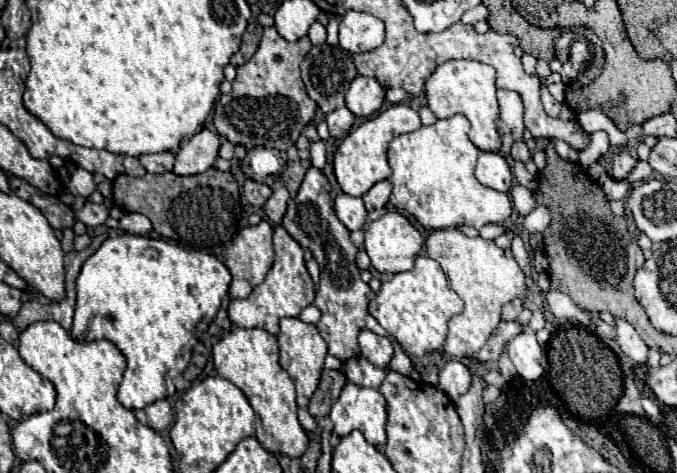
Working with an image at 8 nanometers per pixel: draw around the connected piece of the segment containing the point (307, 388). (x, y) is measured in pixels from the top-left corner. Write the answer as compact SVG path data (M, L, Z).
M282 318L280 320L278 342L280 342L280 364L290 374L290 378L294 380L294 386L296 386L296 402L300 408L306 408L310 402L310 396L318 388L320 374L324 368L324 358L328 354L328 346L326 346L324 338L320 336L318 328L314 324L302 322L300 318Z

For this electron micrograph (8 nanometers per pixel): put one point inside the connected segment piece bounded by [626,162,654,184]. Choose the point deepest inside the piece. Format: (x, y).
(642, 171)

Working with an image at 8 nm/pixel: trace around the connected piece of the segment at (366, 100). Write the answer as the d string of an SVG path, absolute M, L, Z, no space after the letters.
M356 76L346 92L346 106L354 116L370 116L384 104L384 88L376 78Z

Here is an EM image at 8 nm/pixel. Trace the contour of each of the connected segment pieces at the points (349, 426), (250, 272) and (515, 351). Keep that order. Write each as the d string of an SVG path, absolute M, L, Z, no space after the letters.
M346 382L340 398L330 410L330 420L338 436L360 430L364 438L374 444L386 444L386 398L380 390L356 386Z
M262 220L258 226L246 226L234 238L224 260L232 274L230 298L248 298L252 288L258 286L274 262L272 226Z
M524 330L508 342L508 354L524 380L538 380L544 374L540 358L545 356L544 347L538 344L532 330Z

